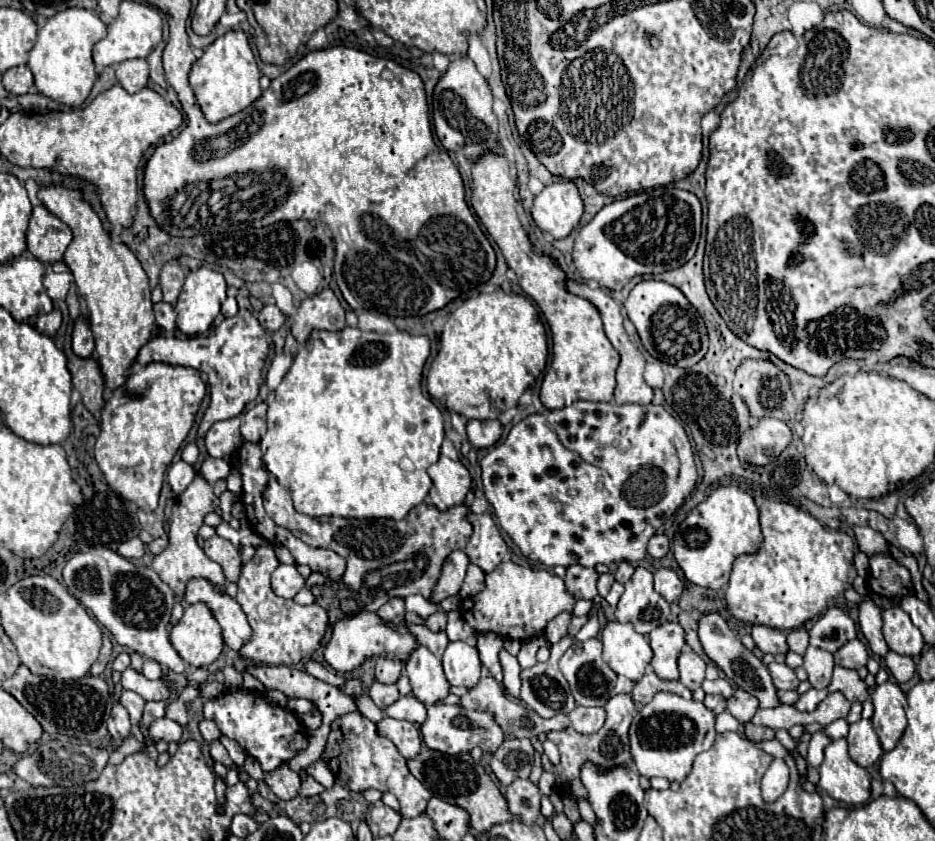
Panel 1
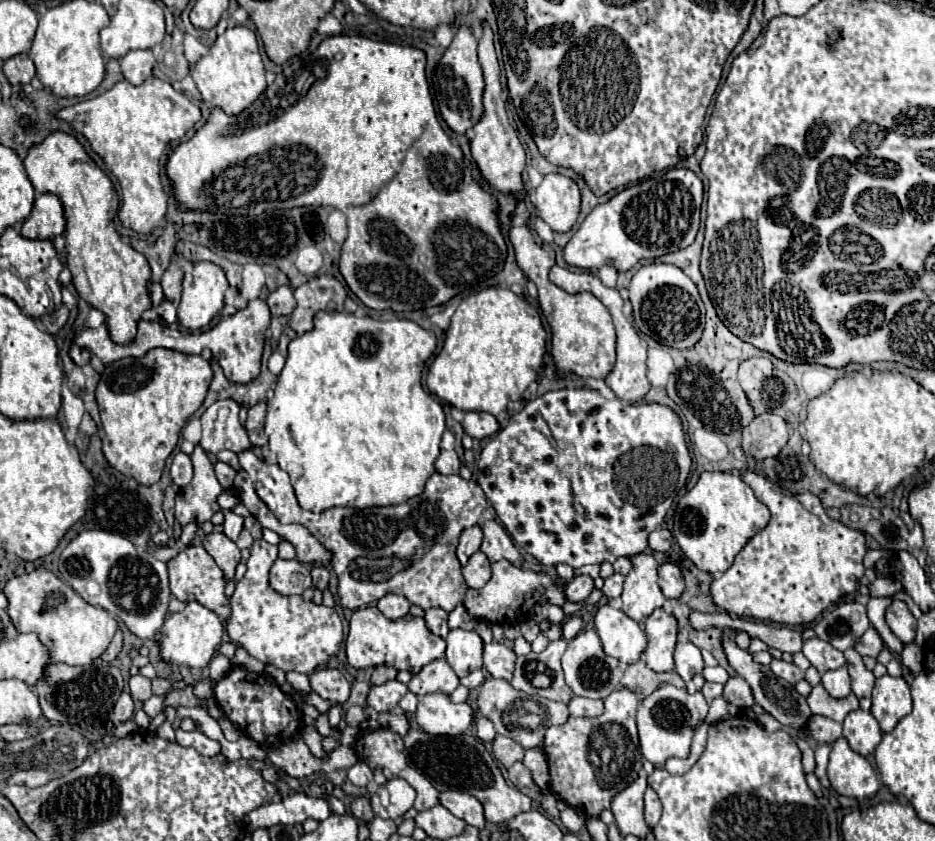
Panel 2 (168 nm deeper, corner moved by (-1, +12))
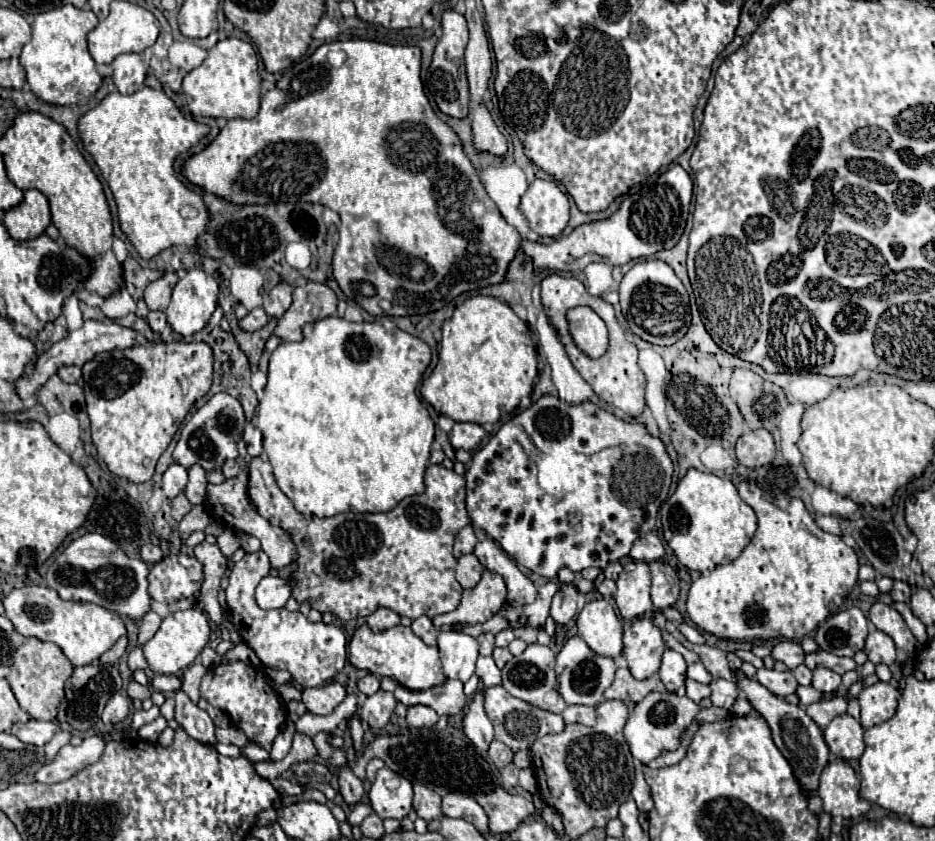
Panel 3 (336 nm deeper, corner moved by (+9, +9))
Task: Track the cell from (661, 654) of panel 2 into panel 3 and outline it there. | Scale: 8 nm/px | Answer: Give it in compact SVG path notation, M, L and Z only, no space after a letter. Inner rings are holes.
M637 619L623 635L625 659L635 679L647 679L659 671L665 643L661 631L653 625L653 619Z

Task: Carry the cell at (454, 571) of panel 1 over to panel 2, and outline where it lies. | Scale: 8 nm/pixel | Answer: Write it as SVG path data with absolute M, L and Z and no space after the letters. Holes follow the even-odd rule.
M471 526L471 528L463 530L461 542L457 546L457 558L459 558L459 562L467 564L469 556L479 550L481 542L483 542L483 530L481 530L481 526Z

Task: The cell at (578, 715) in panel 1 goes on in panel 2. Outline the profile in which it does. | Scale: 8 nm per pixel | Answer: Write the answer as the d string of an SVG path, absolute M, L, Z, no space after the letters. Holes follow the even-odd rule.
M575 696L569 702L569 712L571 712L571 716L601 716L603 702L601 700L591 700L591 698Z

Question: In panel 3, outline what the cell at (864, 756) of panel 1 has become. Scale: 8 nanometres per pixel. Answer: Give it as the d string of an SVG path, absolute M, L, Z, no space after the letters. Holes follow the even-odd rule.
M841 715L835 717L829 727L823 731L825 741L829 745L829 751L839 757L839 759L859 759L865 751L865 741L863 741L863 727L857 719L851 715Z

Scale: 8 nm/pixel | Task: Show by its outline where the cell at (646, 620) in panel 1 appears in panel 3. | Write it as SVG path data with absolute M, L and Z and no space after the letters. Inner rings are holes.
M629 561L623 565L615 593L615 603L623 619L635 619L647 611L653 611L649 587L651 571L645 561Z

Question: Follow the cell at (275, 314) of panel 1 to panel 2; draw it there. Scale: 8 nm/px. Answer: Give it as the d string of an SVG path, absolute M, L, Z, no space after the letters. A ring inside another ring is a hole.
M279 286L277 290L273 290L269 294L267 304L269 304L273 316L289 316L293 312L293 308L297 306L297 302L293 298L293 288L291 286Z

